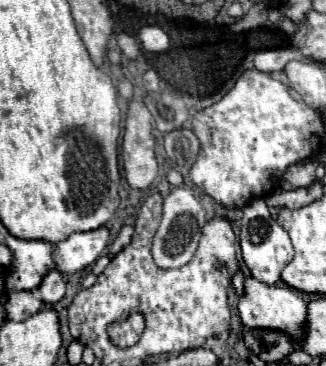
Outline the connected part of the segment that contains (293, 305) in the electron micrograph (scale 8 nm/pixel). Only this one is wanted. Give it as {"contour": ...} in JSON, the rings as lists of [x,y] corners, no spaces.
{"contour":[[[252,276],[244,280],[244,292],[238,296],[236,304],[244,326],[248,328],[274,328],[286,332],[292,340],[300,342],[304,336],[304,322],[306,322],[306,302],[294,294],[290,286],[268,286]]]}

